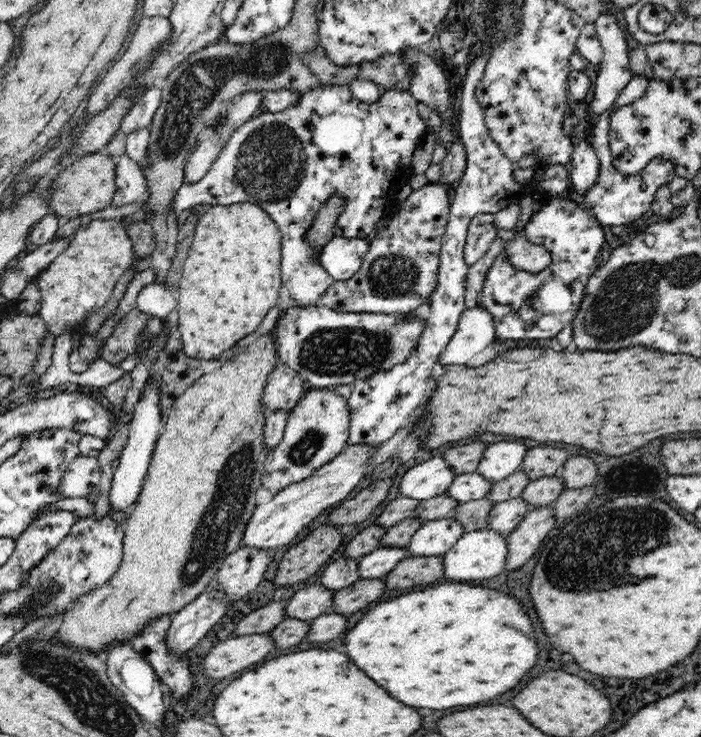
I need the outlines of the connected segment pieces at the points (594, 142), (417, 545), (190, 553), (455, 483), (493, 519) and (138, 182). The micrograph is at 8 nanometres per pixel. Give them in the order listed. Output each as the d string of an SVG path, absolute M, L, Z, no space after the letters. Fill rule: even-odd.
M636 74L629 80L629 83L620 91L618 98L613 106L602 112L597 118L593 131L591 132L590 143L596 151L600 163L600 172L597 183L584 195L582 206L586 208L596 220L607 230L612 226L628 224L637 218L640 218L652 204L654 194L662 184L669 184L676 177L674 165L671 161L658 156L654 158L638 172L638 174L622 174L613 163L613 154L610 148L610 120L616 109L625 107L638 100L649 85L651 76L646 74Z
M456 519L426 521L414 532L408 546L409 556L442 556L464 534Z
M286 308L281 310L276 309L276 312L270 314L268 321L264 322L264 325L259 329L263 329L262 334L256 332L248 336L250 340L246 344L240 346L236 344L235 351L228 357L228 360L224 362L223 366L220 366L218 370L214 372L204 373L196 382L193 382L172 404L168 415L164 422L164 432L158 438L156 442L155 451L152 453L150 466L147 475L144 477L144 482L139 494L139 498L134 506L134 511L126 518L125 521L120 522L122 526L122 560L118 562L118 568L114 570L114 574L110 576L110 580L106 580L102 587L98 586L94 588L94 591L88 592L86 595L82 595L78 600L72 604L72 607L65 611L60 628L57 630L57 638L63 642L63 644L69 644L74 648L85 648L90 652L100 652L103 655L106 644L110 644L112 640L131 640L132 636L142 630L154 616L160 616L160 614L170 614L170 612L178 612L182 610L187 604L190 604L197 596L207 591L208 584L216 576L218 568L222 566L222 561L230 556L231 552L234 552L240 547L240 540L242 540L242 534L254 508L256 506L256 492L260 488L260 476L264 468L264 460L266 456L265 450L265 413L263 408L263 394L268 384L270 373L274 371L274 368L278 368L278 364L282 364L277 351L277 337L276 328L278 328L278 320L282 318L282 314L286 312Z
M466 473L454 477L450 486L446 488L446 495L459 503L475 501L486 496L486 492L492 488L492 481L488 481L478 473Z
M522 497L496 503L488 512L486 529L506 535L518 526L518 522L520 522L530 510L532 510L532 508L528 506L526 501L522 500Z
M124 153L116 163L117 189L110 206L124 206L148 198L148 183L136 162Z

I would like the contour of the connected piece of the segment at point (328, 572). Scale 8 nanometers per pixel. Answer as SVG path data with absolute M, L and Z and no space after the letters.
M341 556L328 564L318 579L320 579L318 585L333 593L346 588L359 580L358 560Z

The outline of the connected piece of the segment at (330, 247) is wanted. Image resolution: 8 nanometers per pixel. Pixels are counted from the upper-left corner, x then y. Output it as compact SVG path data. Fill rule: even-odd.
M334 237L321 250L319 262L332 280L348 280L361 267L368 244L368 239Z

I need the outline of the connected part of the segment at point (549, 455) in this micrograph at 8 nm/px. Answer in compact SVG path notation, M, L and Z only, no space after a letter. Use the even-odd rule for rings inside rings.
M529 448L519 470L524 471L530 481L552 477L559 473L569 457L564 450L558 448Z

